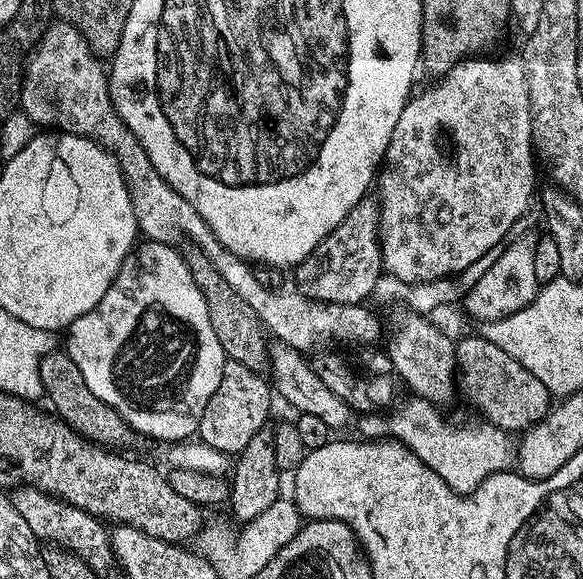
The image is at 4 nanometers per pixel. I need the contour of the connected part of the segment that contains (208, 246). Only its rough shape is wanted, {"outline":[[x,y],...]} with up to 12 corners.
{"outline":[[52,22],[18,101],[40,128],[115,156],[140,232],[196,243],[278,342],[378,344],[363,303],[257,282],[153,169],[77,28]]}

